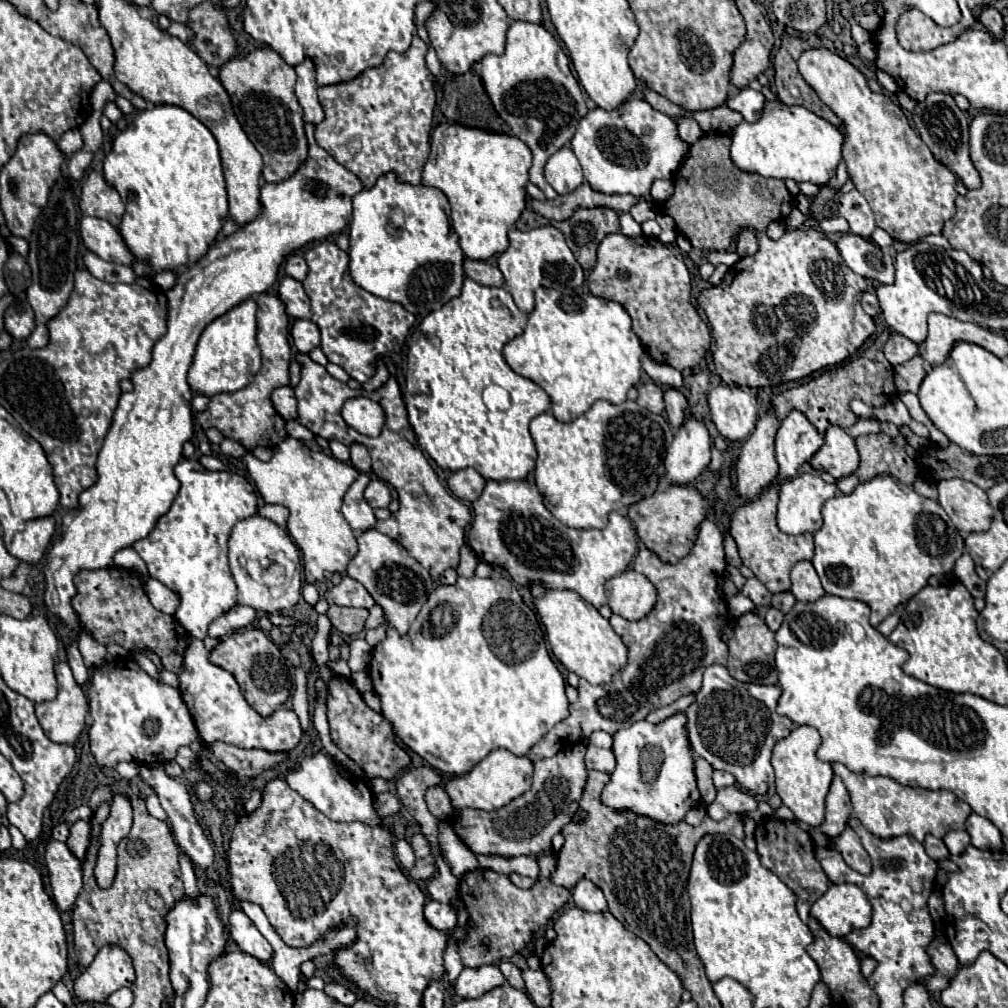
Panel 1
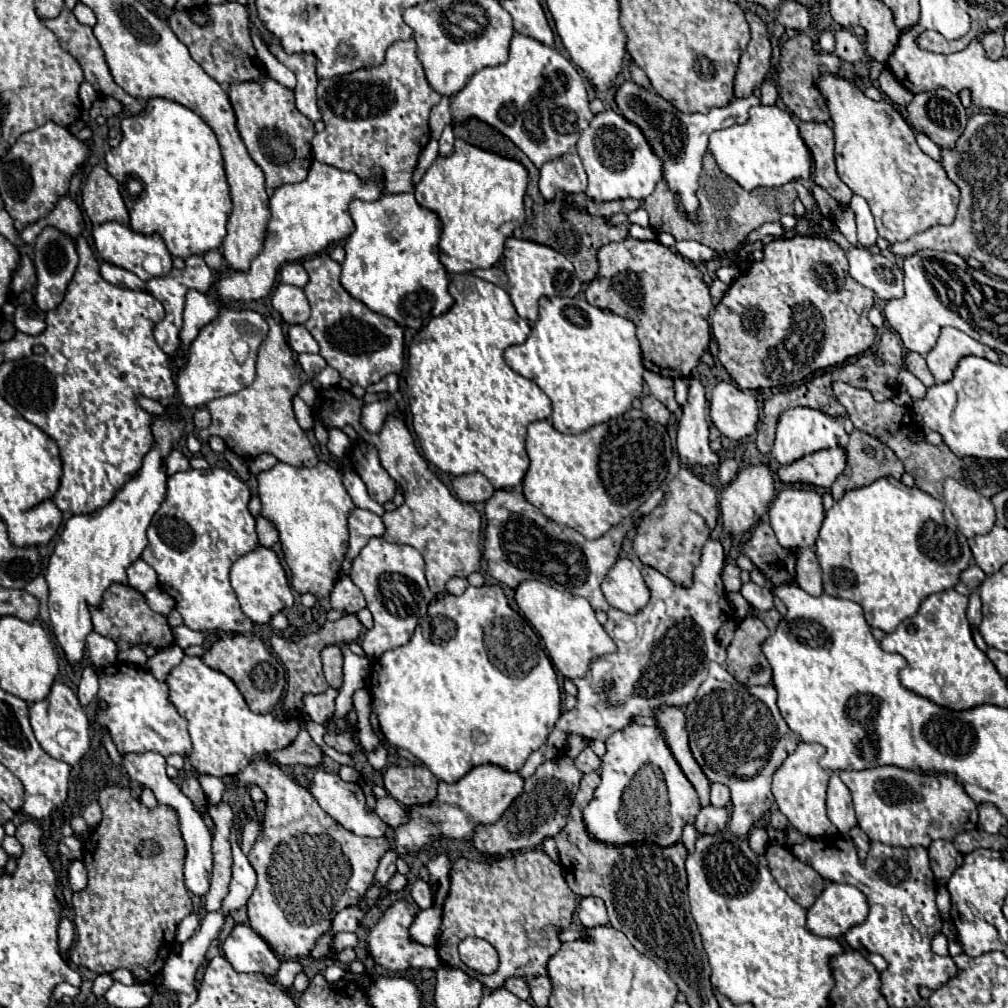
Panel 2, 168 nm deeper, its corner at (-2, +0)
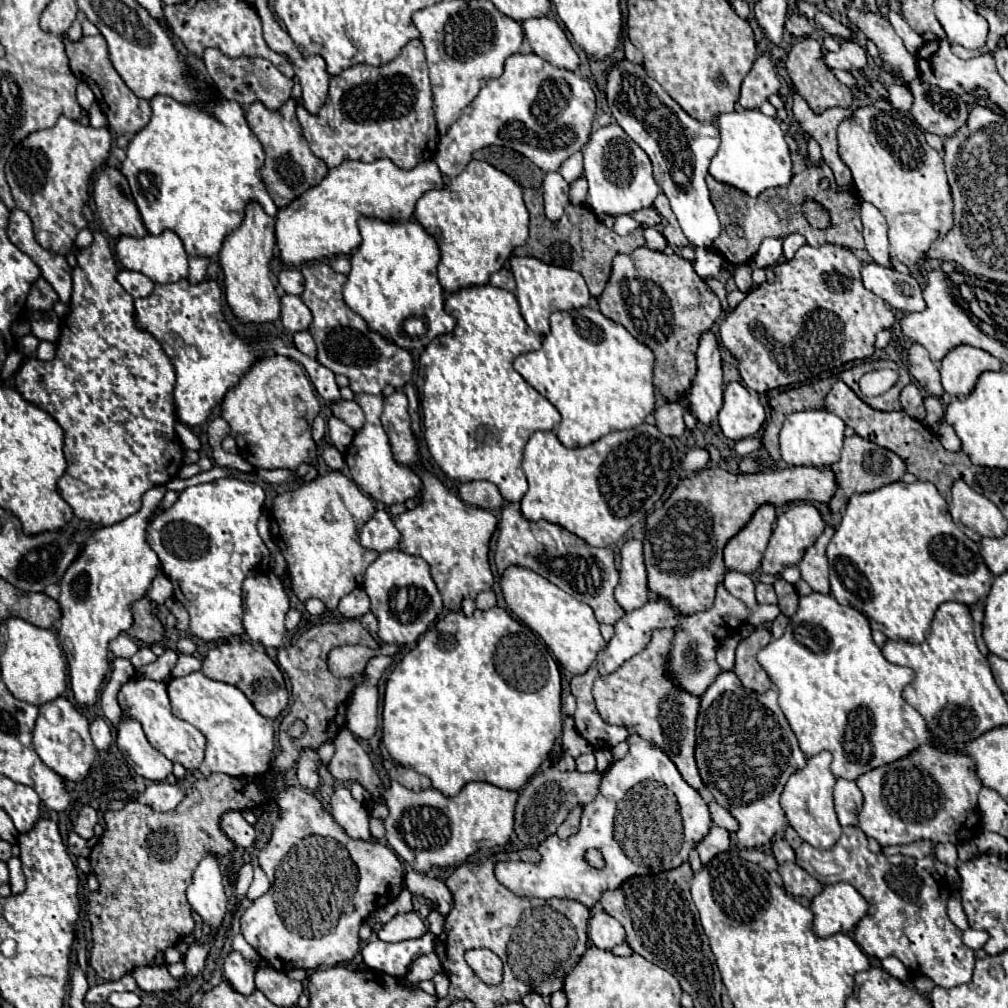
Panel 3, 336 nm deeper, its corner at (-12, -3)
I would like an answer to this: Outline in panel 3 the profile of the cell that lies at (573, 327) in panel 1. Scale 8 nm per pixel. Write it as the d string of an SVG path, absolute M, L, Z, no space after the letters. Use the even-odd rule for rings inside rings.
M582 307L572 311L556 311L550 315L550 335L544 337L544 343L538 351L530 351L524 355L518 355L514 359L514 369L554 407L560 411L562 421L558 425L558 439L566 447L584 447L600 437L630 429L644 423L644 417L654 411L654 385L652 385L652 367L654 367L654 353L638 341L630 331L604 317L600 311Z

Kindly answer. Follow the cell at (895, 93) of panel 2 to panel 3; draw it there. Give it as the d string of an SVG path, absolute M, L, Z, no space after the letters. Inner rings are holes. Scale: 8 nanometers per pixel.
M896 81L896 83L892 83L890 87L888 87L888 101L892 103L892 107L894 109L898 109L898 111L908 111L910 107L912 107L912 93L910 93L910 89L904 85L904 83L900 83L900 81Z

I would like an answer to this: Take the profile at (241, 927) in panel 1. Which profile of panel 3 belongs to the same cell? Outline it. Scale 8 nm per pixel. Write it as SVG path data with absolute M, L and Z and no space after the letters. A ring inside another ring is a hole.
M232 951L224 961L224 977L232 983L232 987L242 993L250 995L254 991L254 975L260 967L272 967L266 959L258 955L258 959L248 961L242 957L242 953Z

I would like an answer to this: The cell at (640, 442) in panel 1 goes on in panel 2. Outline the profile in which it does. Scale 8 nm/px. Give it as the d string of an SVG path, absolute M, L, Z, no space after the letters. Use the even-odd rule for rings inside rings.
M628 410L624 416L594 426L582 434L560 434L548 420L538 420L528 426L526 452L530 468L522 482L524 498L550 520L578 530L586 538L600 538L614 524L632 516L638 506L664 482L672 454L668 432L662 424L648 420L640 410Z

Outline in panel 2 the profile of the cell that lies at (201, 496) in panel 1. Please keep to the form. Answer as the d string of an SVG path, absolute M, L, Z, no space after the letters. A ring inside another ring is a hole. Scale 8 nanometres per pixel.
M224 468L186 470L168 478L166 498L158 508L158 512L154 514L146 532L148 546L142 554L142 560L156 570L160 588L174 598L176 610L182 614L184 626L188 626L190 630L198 632L222 630L222 632L244 634L254 628L254 624L240 610L240 604L236 600L236 594L228 578L230 566L240 556L252 552L252 548L258 546L254 518L248 510L248 502L250 502L250 488Z

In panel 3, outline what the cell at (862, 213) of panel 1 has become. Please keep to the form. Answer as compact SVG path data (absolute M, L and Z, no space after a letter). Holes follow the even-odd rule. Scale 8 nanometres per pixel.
M868 201L860 203L860 217L864 223L866 251L878 265L890 267L890 247L888 247L888 227L882 213Z

